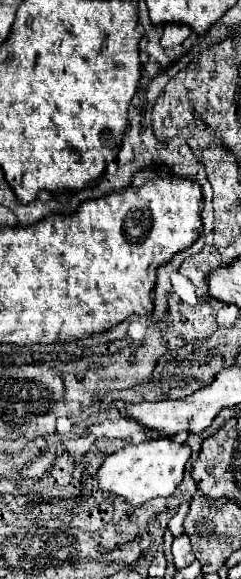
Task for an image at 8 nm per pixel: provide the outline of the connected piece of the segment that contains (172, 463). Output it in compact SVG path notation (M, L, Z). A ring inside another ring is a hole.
M155 438L141 444L129 444L115 454L111 454L97 472L99 486L105 492L123 496L129 504L139 506L147 500L159 496L171 496L179 482L183 480L183 470L191 458L191 446L187 442L179 444L171 438Z

